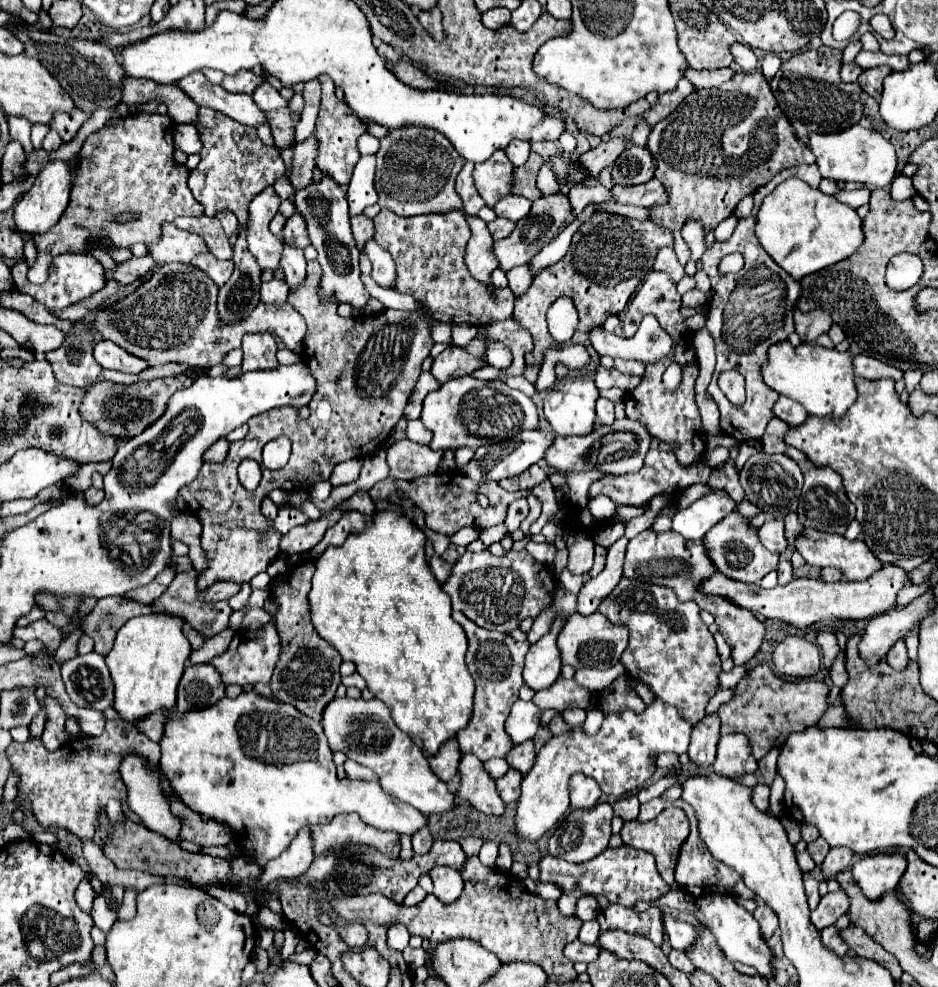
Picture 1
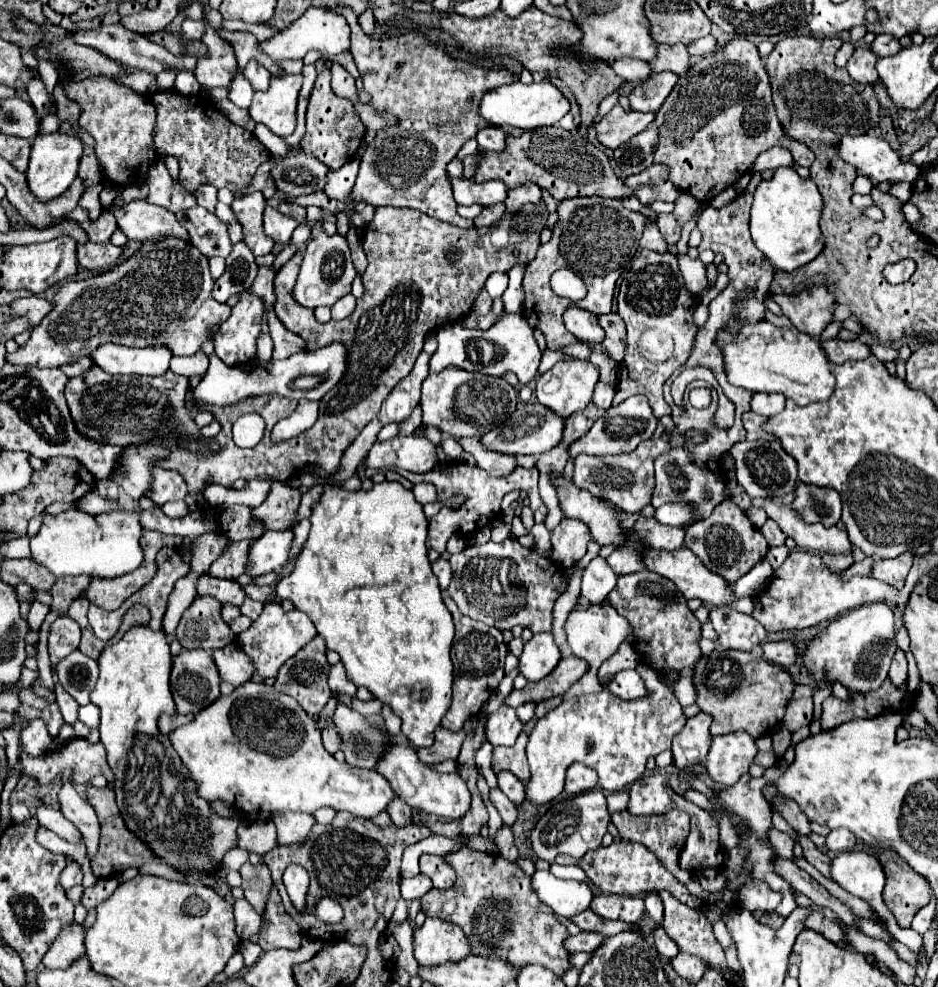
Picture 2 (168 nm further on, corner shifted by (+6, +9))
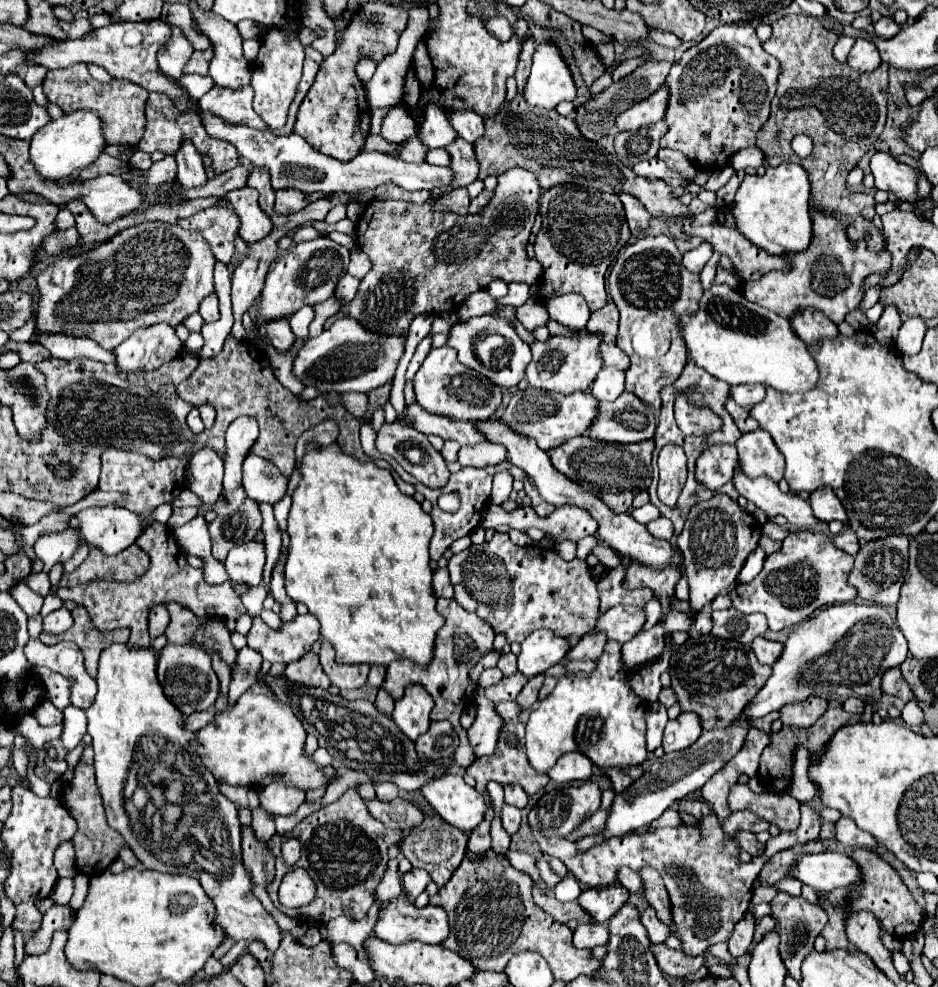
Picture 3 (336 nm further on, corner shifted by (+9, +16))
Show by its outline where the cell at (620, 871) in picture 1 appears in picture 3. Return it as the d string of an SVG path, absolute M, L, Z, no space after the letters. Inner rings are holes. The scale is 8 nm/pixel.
M800 806L800 826L796 832L790 832L785 836L781 831L777 837L770 838L765 844L764 856L752 858L748 864L742 864L738 860L738 846L734 840L728 840L718 826L716 816L708 816L700 820L700 830L692 826L682 828L656 828L654 832L642 832L642 834L630 834L624 838L610 838L602 842L600 846L594 846L586 852L580 852L576 848L576 842L564 840L564 838L546 838L534 834L540 848L548 856L560 858L566 868L586 886L590 888L602 888L612 886L618 882L618 868L626 866L630 870L642 870L644 866L652 866L660 872L664 878L666 890L672 900L674 908L674 922L676 922L676 936L682 940L682 950L686 954L698 956L708 950L708 946L728 940L730 932L734 930L736 922L744 918L744 914L750 908L752 898L752 884L762 870L764 862L786 848L804 842L818 840L820 832L820 818L818 812L814 812L810 806Z

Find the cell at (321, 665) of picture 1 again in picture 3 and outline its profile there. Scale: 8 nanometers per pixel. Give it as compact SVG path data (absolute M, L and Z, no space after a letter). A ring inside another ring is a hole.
M308 652L300 660L286 664L284 676L288 680L294 680L294 684L302 684L308 688L328 688L330 686L330 680L324 674L320 660L314 652Z

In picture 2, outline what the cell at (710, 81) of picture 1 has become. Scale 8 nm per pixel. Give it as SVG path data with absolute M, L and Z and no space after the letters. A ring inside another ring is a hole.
M677 43L677 45L659 45L657 47L657 57L649 65L651 65L651 71L655 71L655 73L673 71L677 75L683 75L691 67L689 53L687 53L685 45L681 45L681 43Z

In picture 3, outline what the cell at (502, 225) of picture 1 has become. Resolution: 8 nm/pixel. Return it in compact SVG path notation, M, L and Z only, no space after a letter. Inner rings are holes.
M484 190L482 194L478 194L478 196L470 202L470 212L472 212L472 214L478 214L490 200L492 200L492 192L486 192L486 190Z

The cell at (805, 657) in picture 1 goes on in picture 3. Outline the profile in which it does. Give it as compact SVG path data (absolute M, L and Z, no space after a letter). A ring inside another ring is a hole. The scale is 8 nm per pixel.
M760 636L752 642L752 650L754 650L760 664L770 664L772 666L774 660L778 660L778 656L782 654L782 644L766 640L766 638Z

